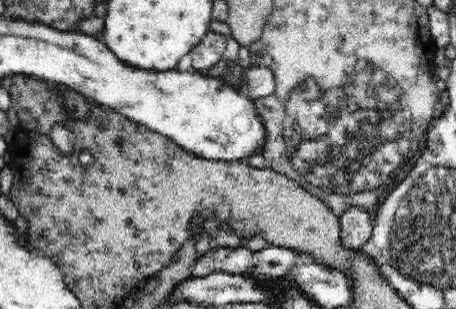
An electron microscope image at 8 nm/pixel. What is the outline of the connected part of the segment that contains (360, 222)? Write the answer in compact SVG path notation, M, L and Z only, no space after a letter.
M353 207L339 215L341 221L342 241L346 247L362 247L370 240L373 231L373 212Z

